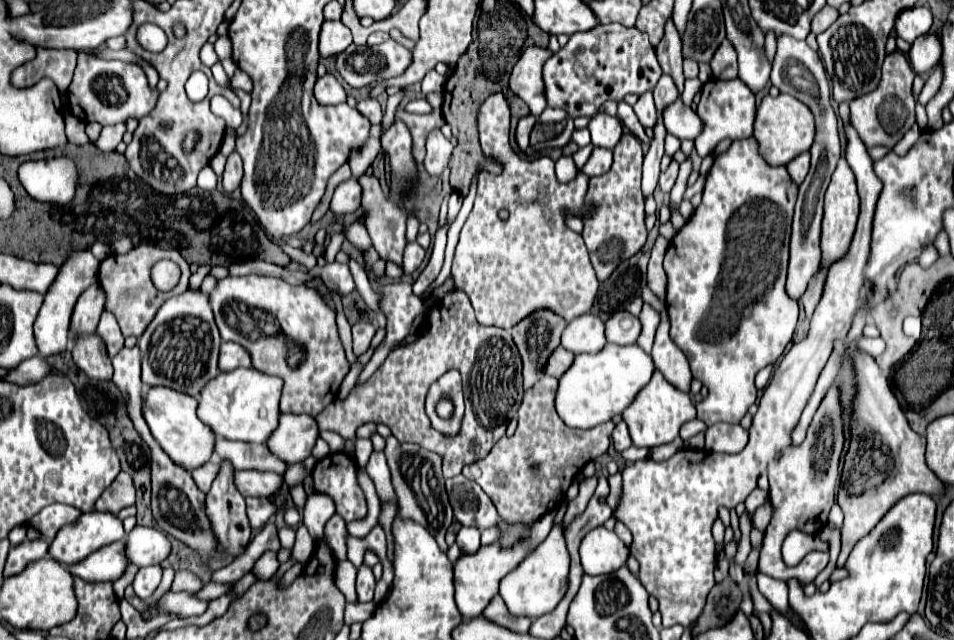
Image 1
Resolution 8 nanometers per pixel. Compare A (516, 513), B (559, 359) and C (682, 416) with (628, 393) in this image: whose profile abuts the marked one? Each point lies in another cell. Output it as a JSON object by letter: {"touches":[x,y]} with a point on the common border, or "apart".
{"A":{"touches":[563,420]},"B":{"touches":[568,366]},"C":{"touches":[637,391]}}

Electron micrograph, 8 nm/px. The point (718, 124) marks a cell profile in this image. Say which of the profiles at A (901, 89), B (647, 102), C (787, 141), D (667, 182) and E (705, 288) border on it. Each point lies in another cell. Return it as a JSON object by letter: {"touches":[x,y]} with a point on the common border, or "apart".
{"A":"apart","B":"apart","C":{"touches":[753,120]},"D":"apart","E":{"touches":[742,138]}}

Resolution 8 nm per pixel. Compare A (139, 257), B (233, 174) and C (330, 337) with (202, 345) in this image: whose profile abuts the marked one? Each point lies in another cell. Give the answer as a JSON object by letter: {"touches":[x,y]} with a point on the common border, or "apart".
{"A":{"touches":[158,308]},"B":"apart","C":{"touches":[214,318]}}

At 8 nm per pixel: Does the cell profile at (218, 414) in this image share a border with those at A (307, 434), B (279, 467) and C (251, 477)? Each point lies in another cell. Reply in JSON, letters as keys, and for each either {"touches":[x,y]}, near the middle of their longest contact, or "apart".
{"A":{"touches":[273,429]},"B":{"touches":[238,441]},"C":"apart"}

